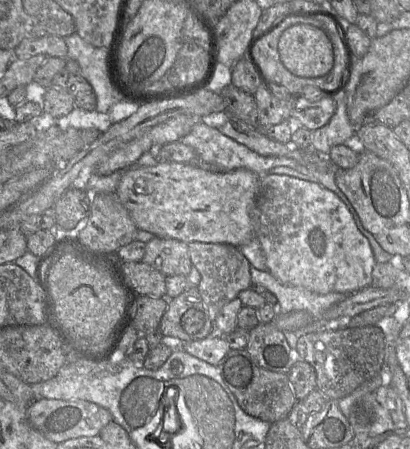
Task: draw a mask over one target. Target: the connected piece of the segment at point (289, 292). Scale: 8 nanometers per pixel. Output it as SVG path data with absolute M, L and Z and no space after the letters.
M251 265L252 284L261 284L272 292L278 299L278 313L306 311L315 320L324 319L324 314L335 304L344 300L348 295L332 292L318 294L303 287L286 285L269 271L261 271Z

